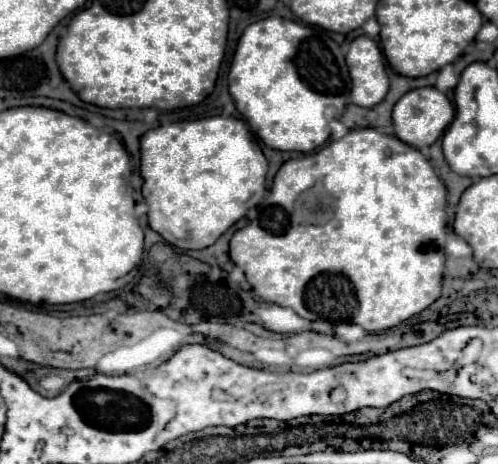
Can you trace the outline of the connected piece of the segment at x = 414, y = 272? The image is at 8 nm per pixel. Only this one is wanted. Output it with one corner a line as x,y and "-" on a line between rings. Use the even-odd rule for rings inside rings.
366,127
366,129
352,129
346,137
328,143
320,151
303,153
298,158
286,161
278,169
278,173
274,177
274,185
270,189
268,205
270,205
270,209
262,209
258,219
250,221
244,229
234,233
234,237
230,239
230,259
244,271
246,279
250,277
252,291
260,299
264,299
268,303
276,303
280,307
290,307
300,317
304,317
308,321
324,319
324,321
330,321
334,325
338,325
338,323
358,323
358,325
362,325
370,333
390,329
390,327
410,319
412,315
424,311
428,305
432,305
440,297
440,283
442,283
445,258
457,258
457,272
459,272
461,271
460,267
462,267
462,263
459,261
459,253
472,253
470,245
454,233
451,222
447,223
446,228
446,213
444,213
446,187
438,179
438,175
432,169
432,165
428,163
428,159
418,149
402,143
398,137
384,135
384,133
380,133
376,129
370,129
370,127
-
296,213
304,213
304,217
302,217
302,221
298,219
294,223
292,219
296,217

